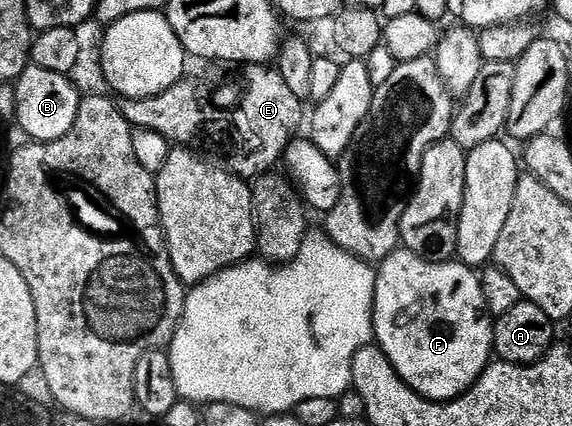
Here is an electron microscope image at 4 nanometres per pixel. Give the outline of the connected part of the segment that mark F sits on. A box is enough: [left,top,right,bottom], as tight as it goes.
[375,248,495,402]

